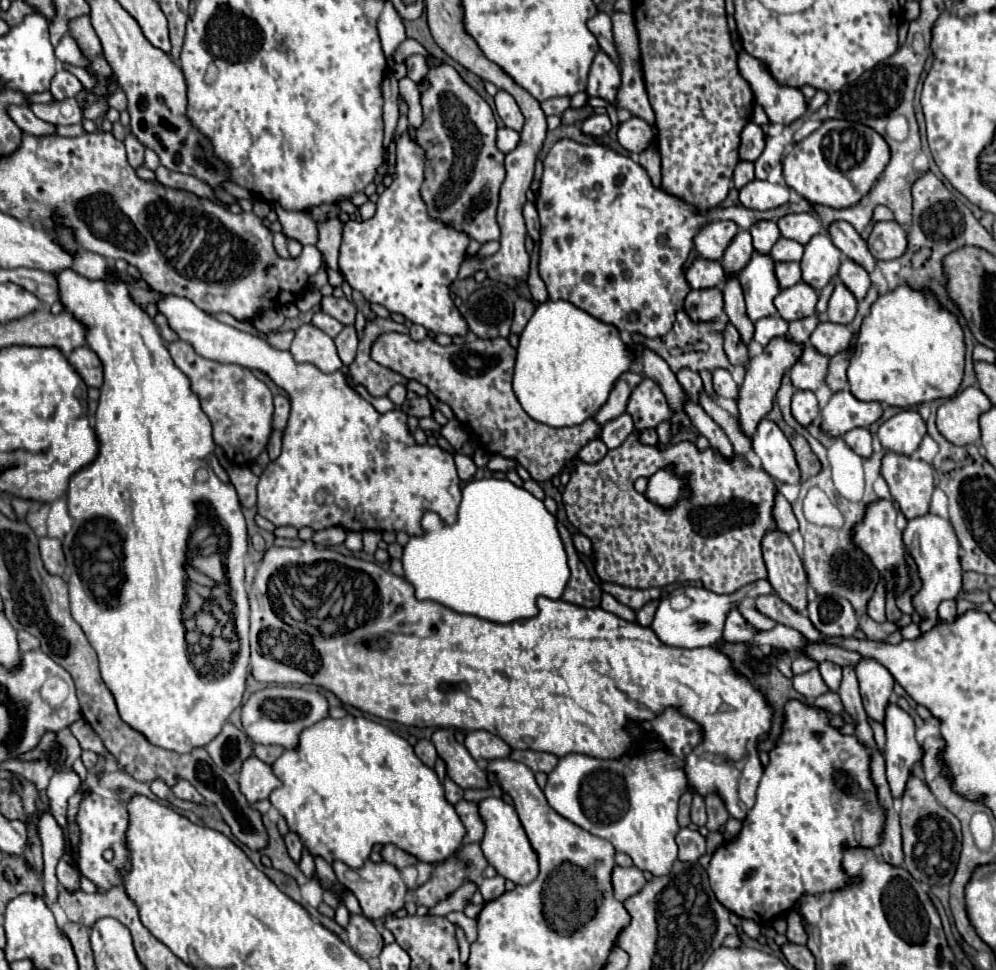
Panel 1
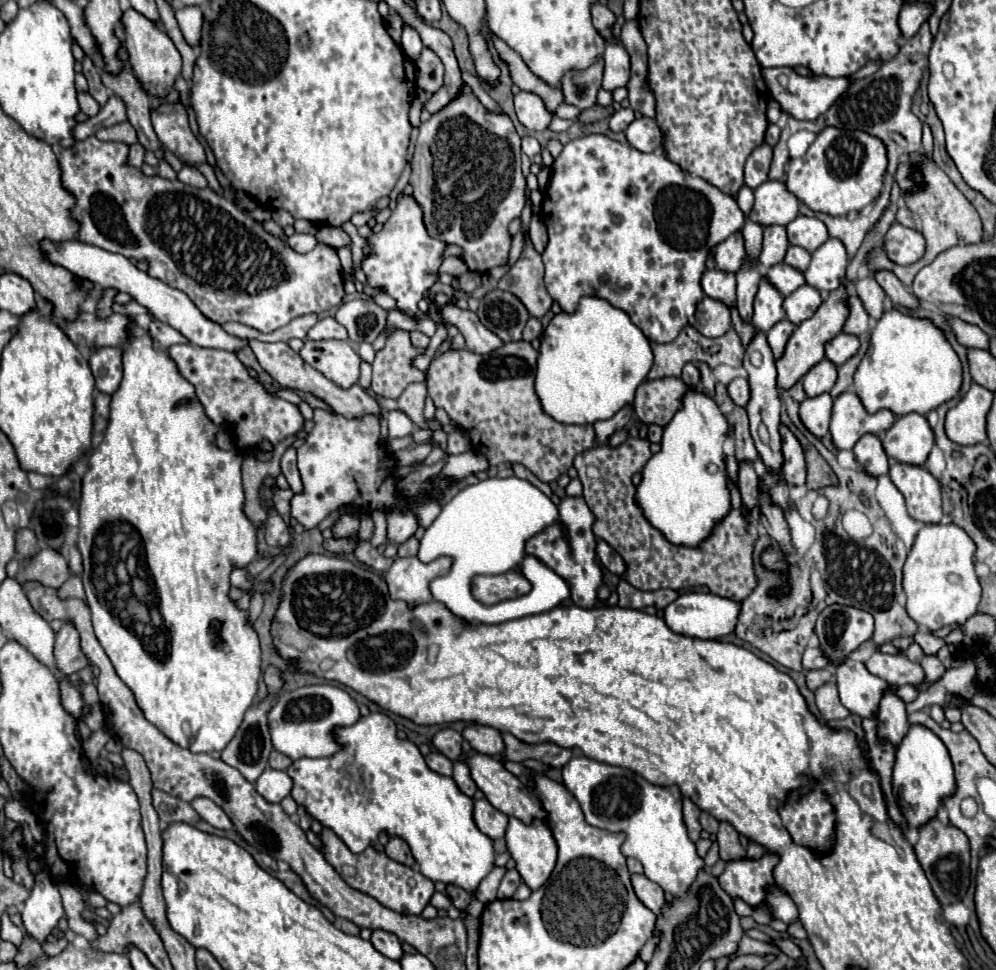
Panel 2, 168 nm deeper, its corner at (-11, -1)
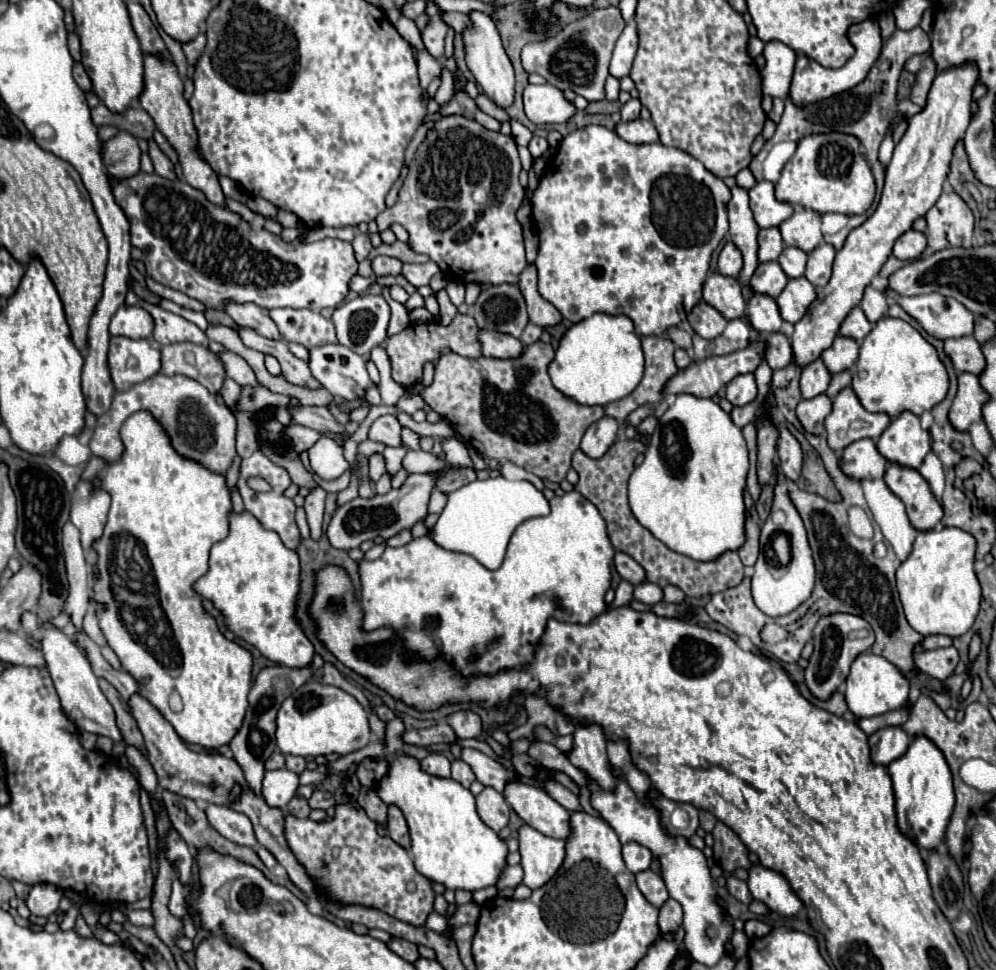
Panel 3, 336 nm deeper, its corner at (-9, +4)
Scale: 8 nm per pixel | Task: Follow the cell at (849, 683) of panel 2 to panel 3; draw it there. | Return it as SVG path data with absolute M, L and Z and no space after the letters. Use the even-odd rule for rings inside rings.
M862 653L850 669L850 675L846 679L846 703L852 709L852 713L856 717L874 717L874 715L882 715L886 711L894 711L906 705L908 701L908 691L910 691L910 683L906 679L906 675L888 659L882 659L874 653Z

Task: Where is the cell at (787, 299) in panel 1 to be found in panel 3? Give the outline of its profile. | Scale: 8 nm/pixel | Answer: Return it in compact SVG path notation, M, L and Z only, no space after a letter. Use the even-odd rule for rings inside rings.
M798 277L788 281L784 291L776 297L776 303L778 303L782 319L796 323L804 317L804 313L808 311L814 299L816 299L814 285L806 277Z

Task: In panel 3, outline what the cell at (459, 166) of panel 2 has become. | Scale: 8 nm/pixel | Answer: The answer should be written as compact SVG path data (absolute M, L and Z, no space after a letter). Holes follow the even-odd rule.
M450 115L436 121L432 133L418 147L410 171L404 177L404 185L398 195L398 203L376 217L378 231L386 231L392 223L400 223L410 239L410 247L416 253L428 255L446 279L456 283L518 283L520 273L526 267L522 227L516 219L516 211L524 197L524 187L518 183L518 173L522 169L518 149L512 137L484 129L472 119Z

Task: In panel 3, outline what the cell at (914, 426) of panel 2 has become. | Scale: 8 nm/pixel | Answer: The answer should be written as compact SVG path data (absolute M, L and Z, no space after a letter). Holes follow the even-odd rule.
M904 411L894 417L890 427L880 435L876 447L882 457L908 469L918 469L930 451L930 433L920 427L920 419Z

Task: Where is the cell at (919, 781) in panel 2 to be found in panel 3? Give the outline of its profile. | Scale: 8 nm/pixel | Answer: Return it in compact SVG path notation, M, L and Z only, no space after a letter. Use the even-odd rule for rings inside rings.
M914 737L908 751L888 765L888 775L894 783L898 829L920 849L936 851L944 841L946 825L954 809L952 773L942 751L930 739Z

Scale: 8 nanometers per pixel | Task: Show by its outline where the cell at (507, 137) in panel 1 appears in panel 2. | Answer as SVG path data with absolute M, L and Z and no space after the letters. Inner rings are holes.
M524 136L522 138L522 152L526 154L526 156L534 156L534 154L538 154L540 152L540 144L538 144L538 140L536 138L532 138L532 136Z

